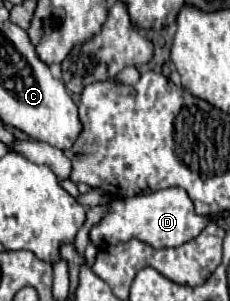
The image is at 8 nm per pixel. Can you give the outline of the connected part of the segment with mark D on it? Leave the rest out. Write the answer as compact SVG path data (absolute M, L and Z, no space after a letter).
M170 187L170 189L160 189L148 195L114 199L106 215L90 229L90 241L96 247L114 245L130 239L138 239L150 247L178 247L198 237L198 233L208 223L210 223L208 217L194 213L194 205L184 189Z

